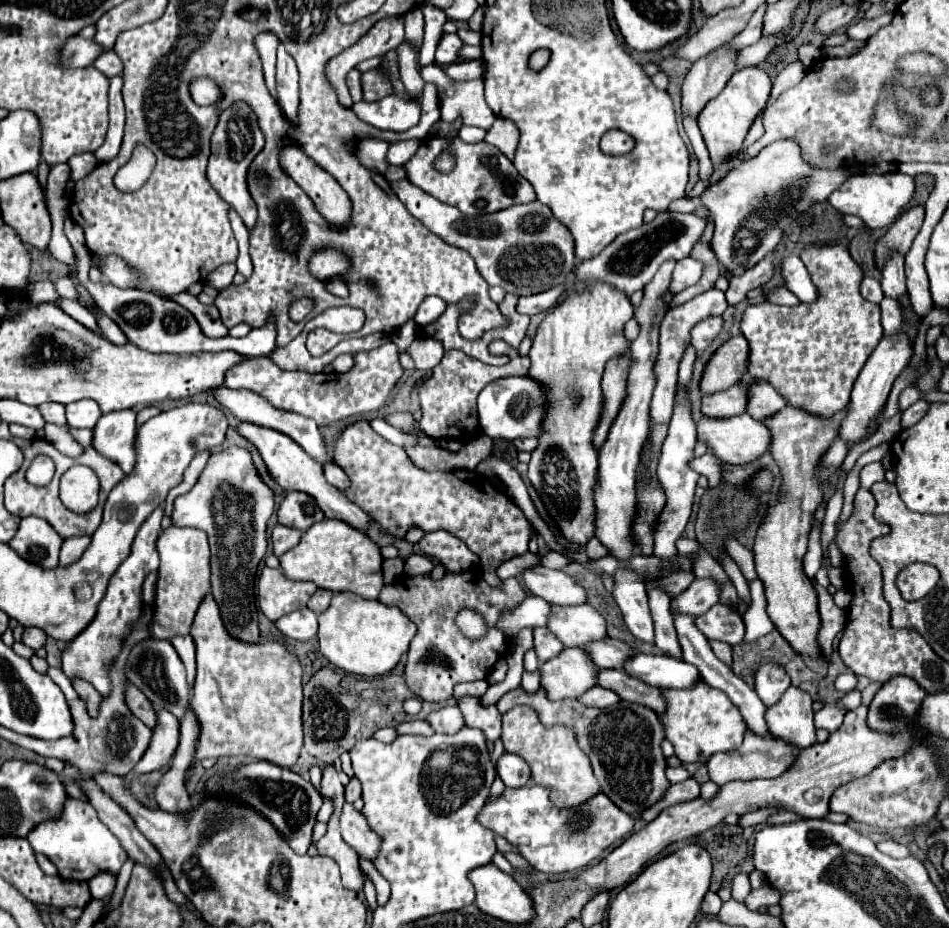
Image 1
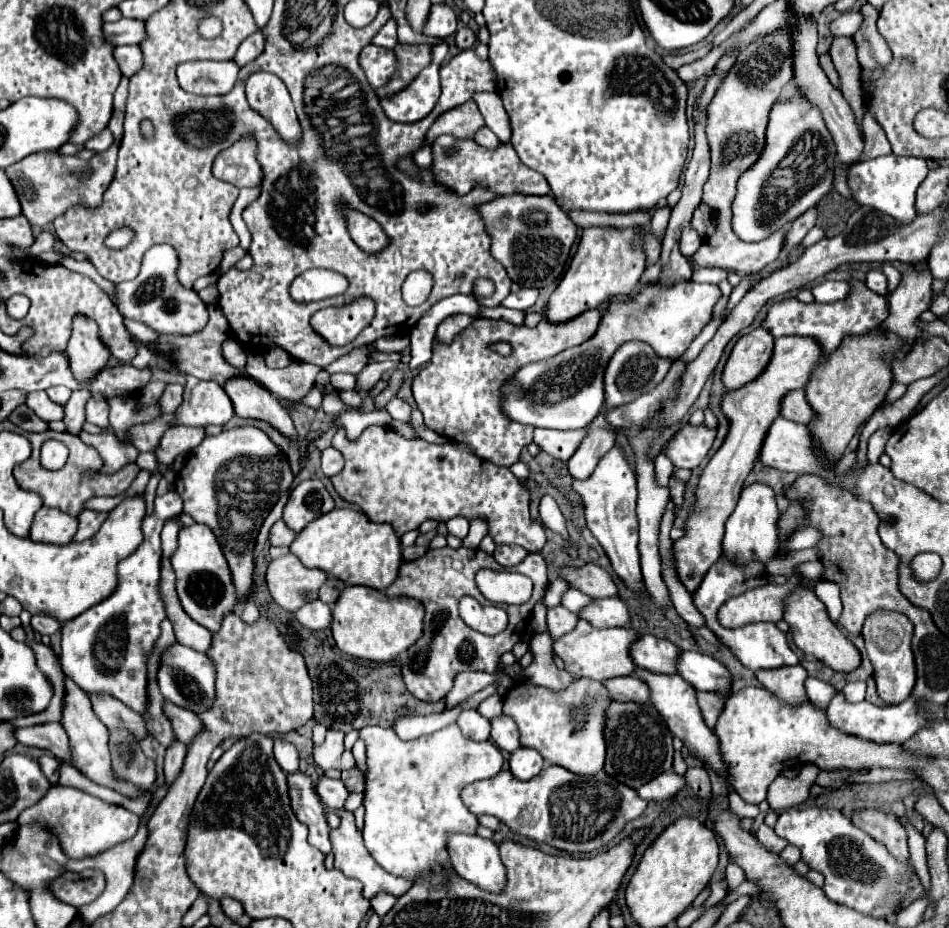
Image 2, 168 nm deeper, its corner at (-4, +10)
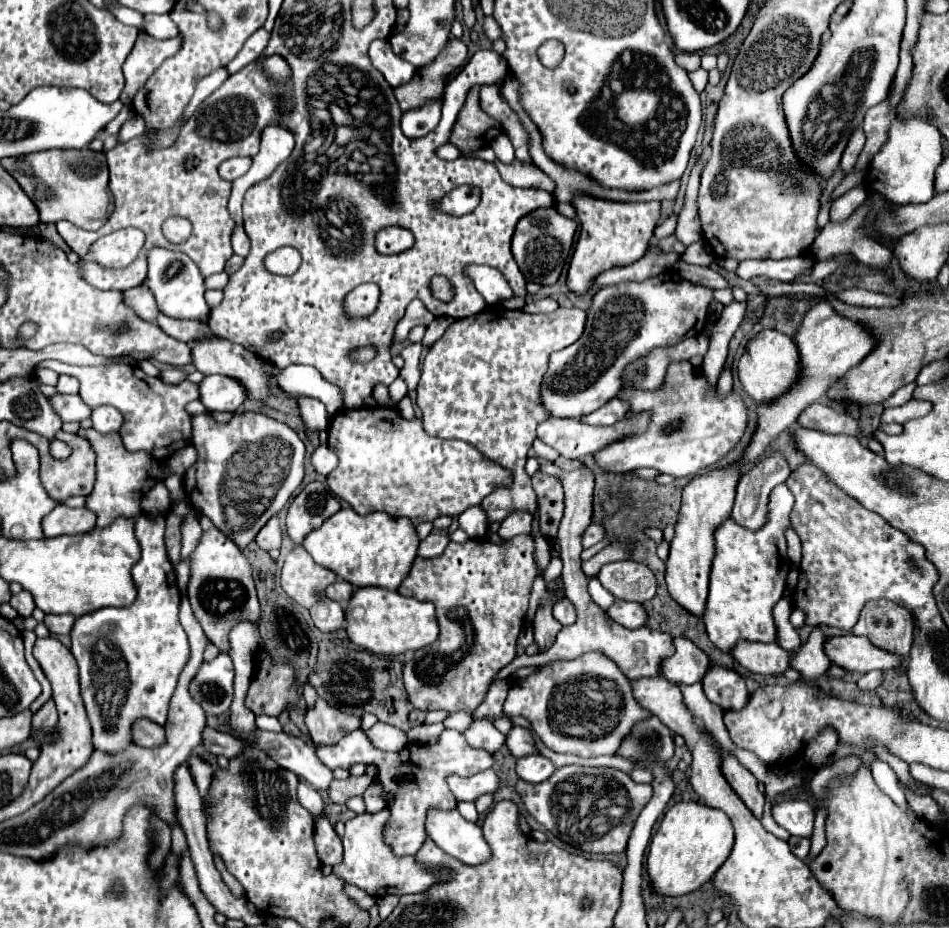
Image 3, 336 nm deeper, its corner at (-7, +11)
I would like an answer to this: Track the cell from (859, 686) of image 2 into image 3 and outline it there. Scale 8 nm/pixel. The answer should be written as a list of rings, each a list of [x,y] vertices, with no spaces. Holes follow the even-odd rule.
[[[868,672],[858,680],[858,688],[860,690],[876,690],[880,686],[880,678],[882,678],[880,672]]]

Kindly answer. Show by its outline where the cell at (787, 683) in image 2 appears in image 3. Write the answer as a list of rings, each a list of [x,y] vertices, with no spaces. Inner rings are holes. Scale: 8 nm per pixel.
[[[740,642],[732,656],[754,674],[784,674],[792,662],[792,654],[788,650],[758,642]]]

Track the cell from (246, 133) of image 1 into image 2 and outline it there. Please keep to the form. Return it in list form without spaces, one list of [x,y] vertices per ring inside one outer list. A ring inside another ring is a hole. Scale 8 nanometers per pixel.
[[[243,139],[221,151],[213,163],[213,175],[235,187],[253,187],[261,181],[261,165],[255,159],[255,141]]]

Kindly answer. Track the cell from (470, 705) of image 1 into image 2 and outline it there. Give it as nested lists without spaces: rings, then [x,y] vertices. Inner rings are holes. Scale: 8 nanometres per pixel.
[[[501,715],[491,721],[491,739],[497,743],[503,751],[515,751],[519,743],[519,729],[515,727],[515,721],[507,715]]]

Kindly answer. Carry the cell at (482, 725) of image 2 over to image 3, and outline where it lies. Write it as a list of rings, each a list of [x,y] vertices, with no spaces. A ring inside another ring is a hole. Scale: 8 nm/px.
[[[476,718],[464,732],[466,742],[474,748],[484,748],[496,752],[504,744],[504,734],[494,728],[494,724],[486,718]]]

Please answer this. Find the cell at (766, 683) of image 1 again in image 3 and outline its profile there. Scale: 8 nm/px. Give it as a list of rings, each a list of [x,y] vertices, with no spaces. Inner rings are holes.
[[[778,484],[770,492],[768,506],[770,520],[758,532],[750,532],[734,524],[730,518],[716,530],[716,556],[710,572],[710,592],[704,610],[704,624],[712,644],[728,654],[742,640],[764,644],[778,642],[772,608],[782,598],[784,580],[790,570],[784,532],[790,528],[790,512],[794,506],[794,496],[786,484]]]

